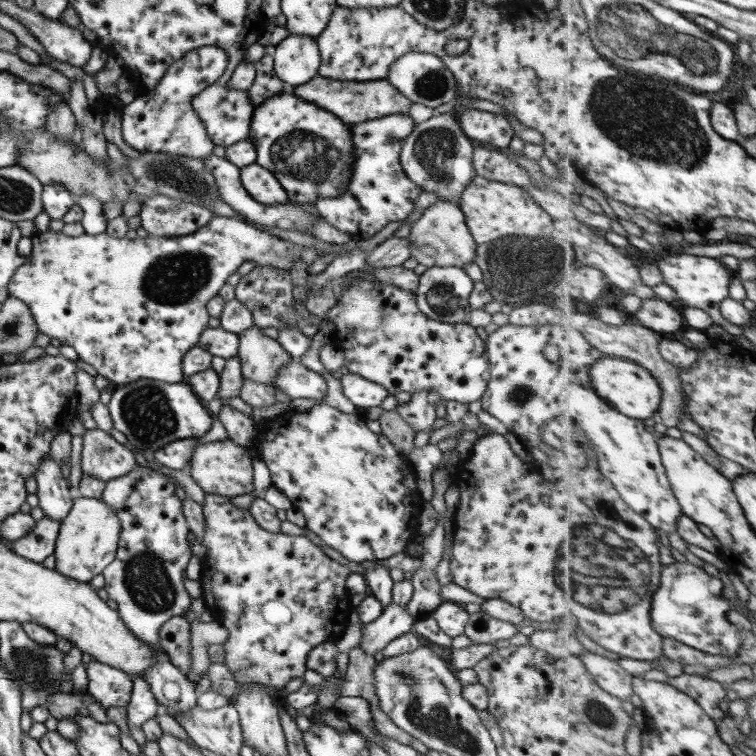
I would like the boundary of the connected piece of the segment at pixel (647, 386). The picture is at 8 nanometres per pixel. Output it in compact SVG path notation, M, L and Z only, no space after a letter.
M606 355L598 360L592 367L592 381L595 390L602 396L615 410L626 414L634 419L646 420L654 418L656 412L660 411L660 404L663 404L663 389L659 381L652 376L652 372L644 365L628 362L624 358Z

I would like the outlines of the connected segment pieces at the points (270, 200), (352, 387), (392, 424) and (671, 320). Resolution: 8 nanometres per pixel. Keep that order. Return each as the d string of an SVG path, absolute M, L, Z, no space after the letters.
M254 162L250 166L240 168L240 172L242 187L256 202L264 206L274 206L274 204L284 204L289 199L280 182L260 164Z
M352 372L343 373L340 382L343 394L351 400L360 413L370 408L380 407L384 399L391 396L384 386L365 380Z
M384 411L378 419L382 427L382 435L394 446L394 449L403 455L412 453L415 448L414 433L404 422L400 414L395 411Z
M662 298L643 299L643 306L634 320L658 331L660 334L678 332L684 326L685 313L680 312L670 301Z

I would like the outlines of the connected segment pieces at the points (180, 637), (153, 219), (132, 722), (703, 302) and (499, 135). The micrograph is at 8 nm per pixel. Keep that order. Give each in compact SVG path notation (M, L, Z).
M184 615L175 616L160 626L160 645L169 654L172 664L185 674L192 669L190 647L191 624Z
M164 194L148 197L140 211L141 226L149 235L176 237L194 232L213 216L212 211Z
M132 677L132 696L128 701L127 724L131 736L139 744L141 751L147 742L142 725L157 715L158 702L150 690L150 685L140 677Z
M684 253L669 256L659 261L658 264L660 264L659 268L665 277L665 282L670 284L672 288L676 288L683 303L688 307L706 310L716 318L716 323L725 326L732 334L737 336L742 333L740 326L731 323L723 316L724 300L728 300L728 296L732 296L730 282L734 278L734 274L728 270L728 266L724 266L724 263L720 262L719 258Z
M466 110L457 115L460 128L470 140L486 142L504 149L516 133L503 115L482 111Z

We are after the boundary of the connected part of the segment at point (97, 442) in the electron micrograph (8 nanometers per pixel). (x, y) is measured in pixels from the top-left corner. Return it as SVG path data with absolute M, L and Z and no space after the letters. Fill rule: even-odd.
M87 430L83 435L80 458L82 474L108 482L139 468L140 465L135 462L137 458L132 450L116 442L112 435L104 430Z

